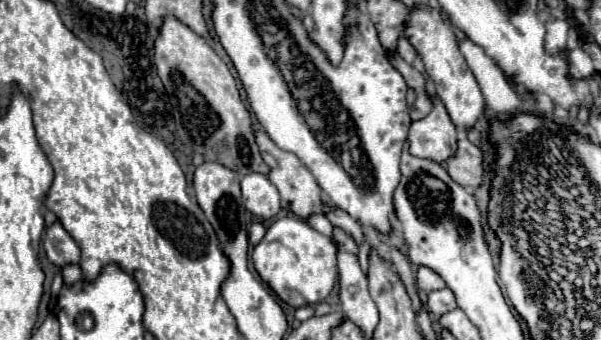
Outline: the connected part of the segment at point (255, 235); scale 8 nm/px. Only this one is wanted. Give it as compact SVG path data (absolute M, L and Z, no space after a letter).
M254 222L248 230L249 242L252 245L257 245L259 241L264 237L266 229L260 222Z

